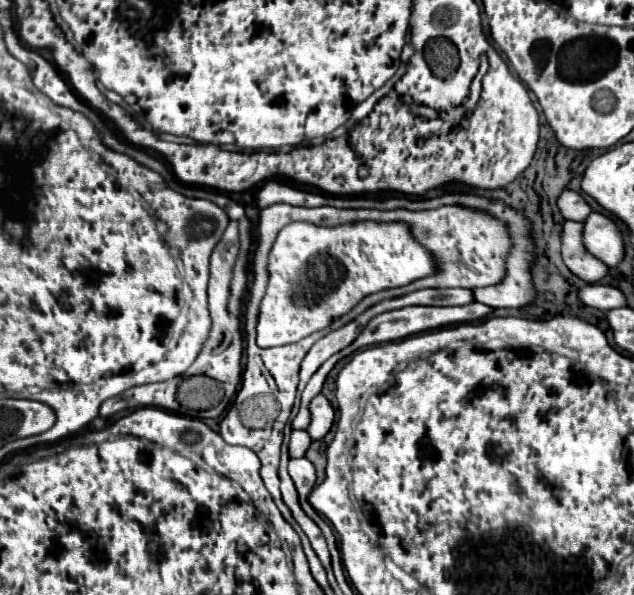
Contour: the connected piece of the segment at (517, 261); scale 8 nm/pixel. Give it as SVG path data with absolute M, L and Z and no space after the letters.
M527 235L527 247L511 247L507 251L507 273L501 283L489 285L489 287L477 287L473 289L475 301L489 305L493 309L497 307L523 307L531 299L531 275L527 273L527 265L533 261L533 239Z

